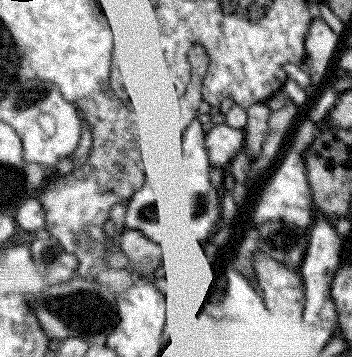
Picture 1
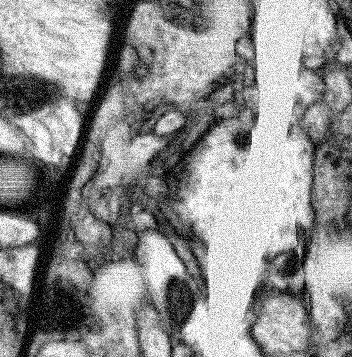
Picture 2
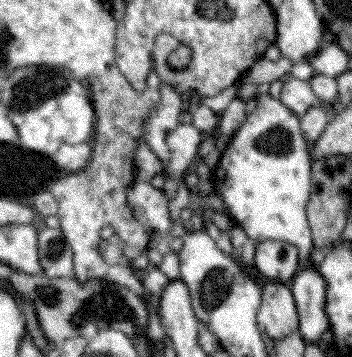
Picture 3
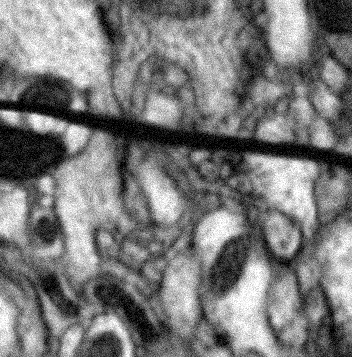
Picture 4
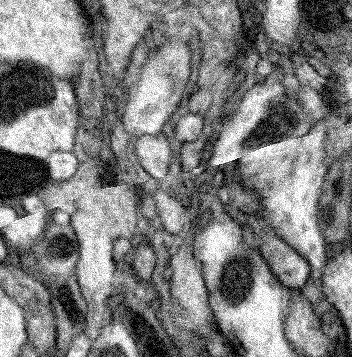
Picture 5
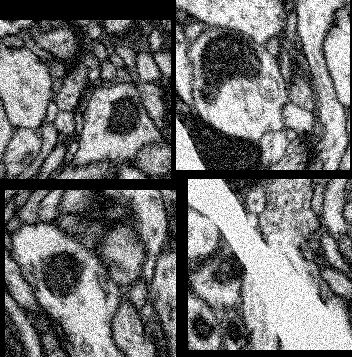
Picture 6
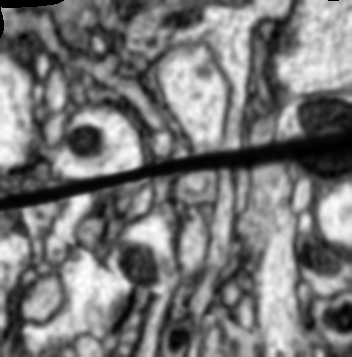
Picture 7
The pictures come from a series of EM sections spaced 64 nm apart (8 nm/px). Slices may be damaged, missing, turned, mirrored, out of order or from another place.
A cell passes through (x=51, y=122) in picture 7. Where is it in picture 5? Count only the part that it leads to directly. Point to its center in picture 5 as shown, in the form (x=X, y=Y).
(x=314, y=101)

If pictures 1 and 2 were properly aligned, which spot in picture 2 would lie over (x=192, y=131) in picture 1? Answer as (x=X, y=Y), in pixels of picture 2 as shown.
(x=112, y=138)

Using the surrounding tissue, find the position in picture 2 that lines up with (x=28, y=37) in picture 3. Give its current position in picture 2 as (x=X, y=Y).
(x=5, y=46)

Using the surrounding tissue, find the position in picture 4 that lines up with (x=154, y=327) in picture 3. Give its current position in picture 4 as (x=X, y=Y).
(x=149, y=312)

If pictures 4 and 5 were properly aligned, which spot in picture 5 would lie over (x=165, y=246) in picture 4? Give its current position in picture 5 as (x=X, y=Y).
(x=171, y=253)

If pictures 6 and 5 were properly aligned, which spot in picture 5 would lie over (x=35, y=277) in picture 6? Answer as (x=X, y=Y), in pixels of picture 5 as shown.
(x=213, y=276)

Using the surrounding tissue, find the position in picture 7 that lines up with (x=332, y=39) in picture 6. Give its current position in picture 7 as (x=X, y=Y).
(x=214, y=77)

